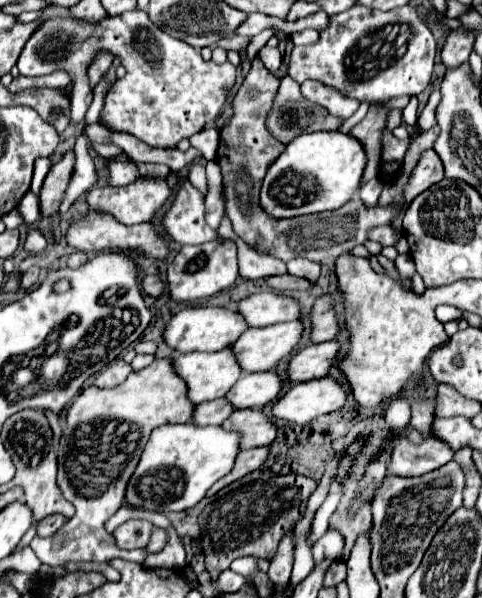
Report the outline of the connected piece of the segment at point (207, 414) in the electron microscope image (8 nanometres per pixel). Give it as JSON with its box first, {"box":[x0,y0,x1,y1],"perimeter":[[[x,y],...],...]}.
{"box":[192,398,234,426],"perimeter":[[[226,398],[210,400],[204,404],[198,404],[192,414],[192,422],[200,426],[220,426],[230,414],[234,412],[232,404],[228,404]]]}

